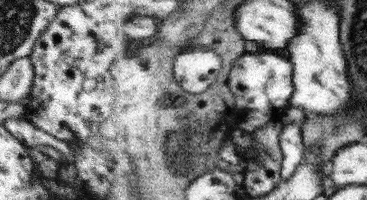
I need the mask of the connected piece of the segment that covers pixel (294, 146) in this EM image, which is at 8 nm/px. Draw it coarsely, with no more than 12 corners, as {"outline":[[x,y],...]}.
{"outline":[[301,122],[285,124],[282,179],[291,179],[306,156]]}

